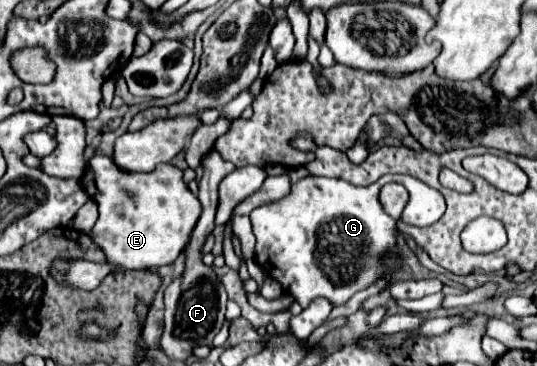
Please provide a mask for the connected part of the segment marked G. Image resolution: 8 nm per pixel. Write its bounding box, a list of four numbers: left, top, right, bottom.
[251,174,445,308]

